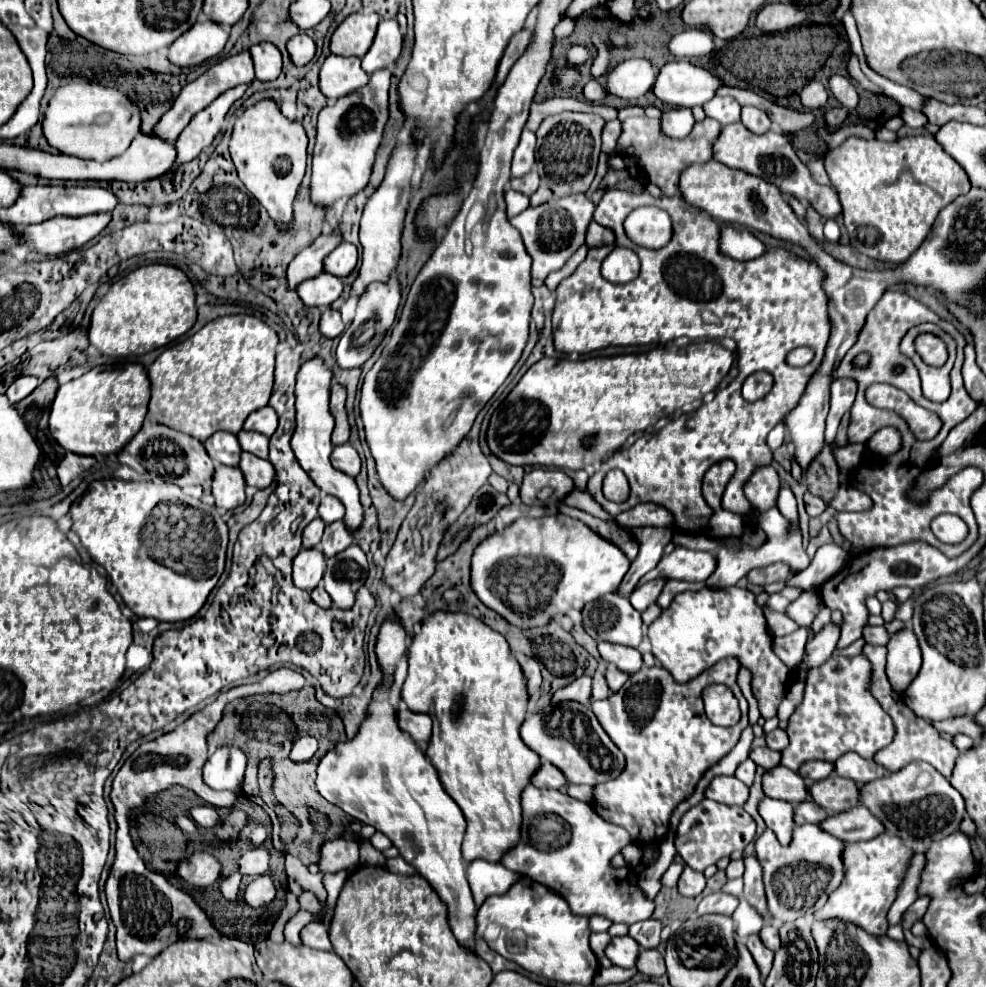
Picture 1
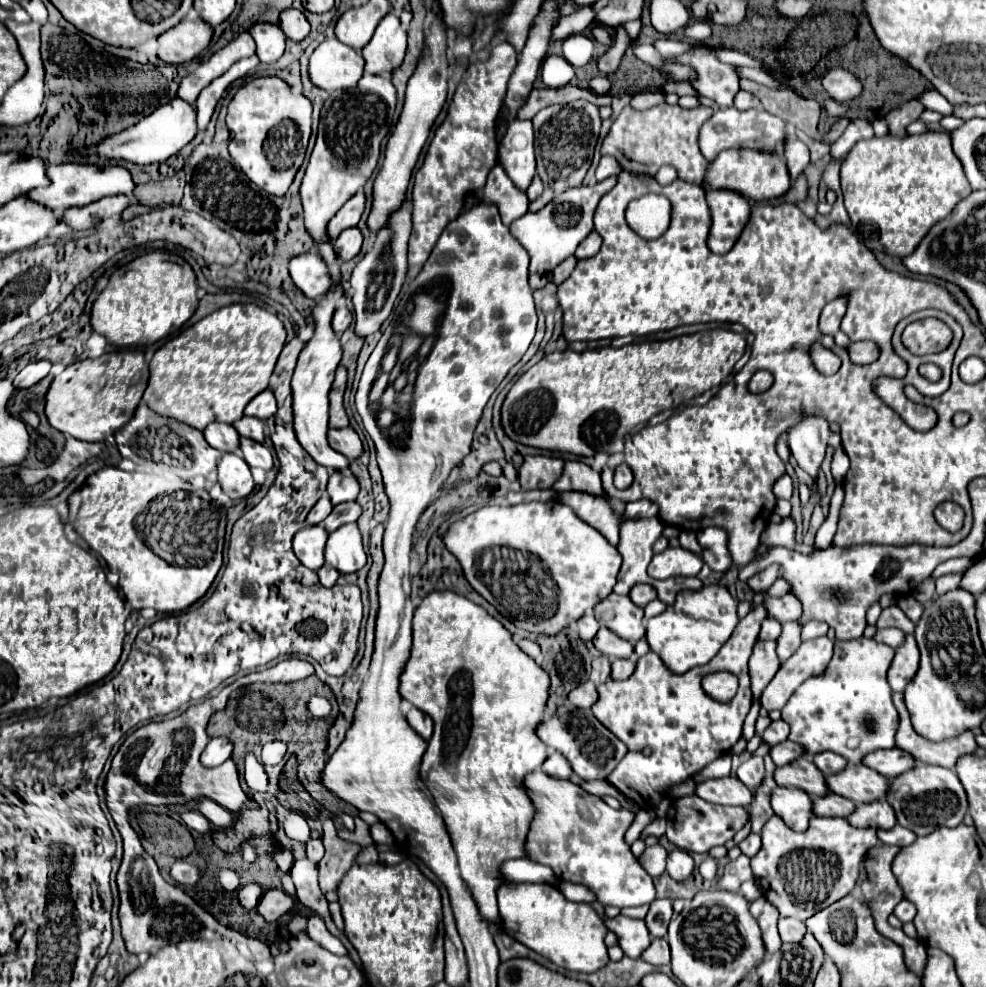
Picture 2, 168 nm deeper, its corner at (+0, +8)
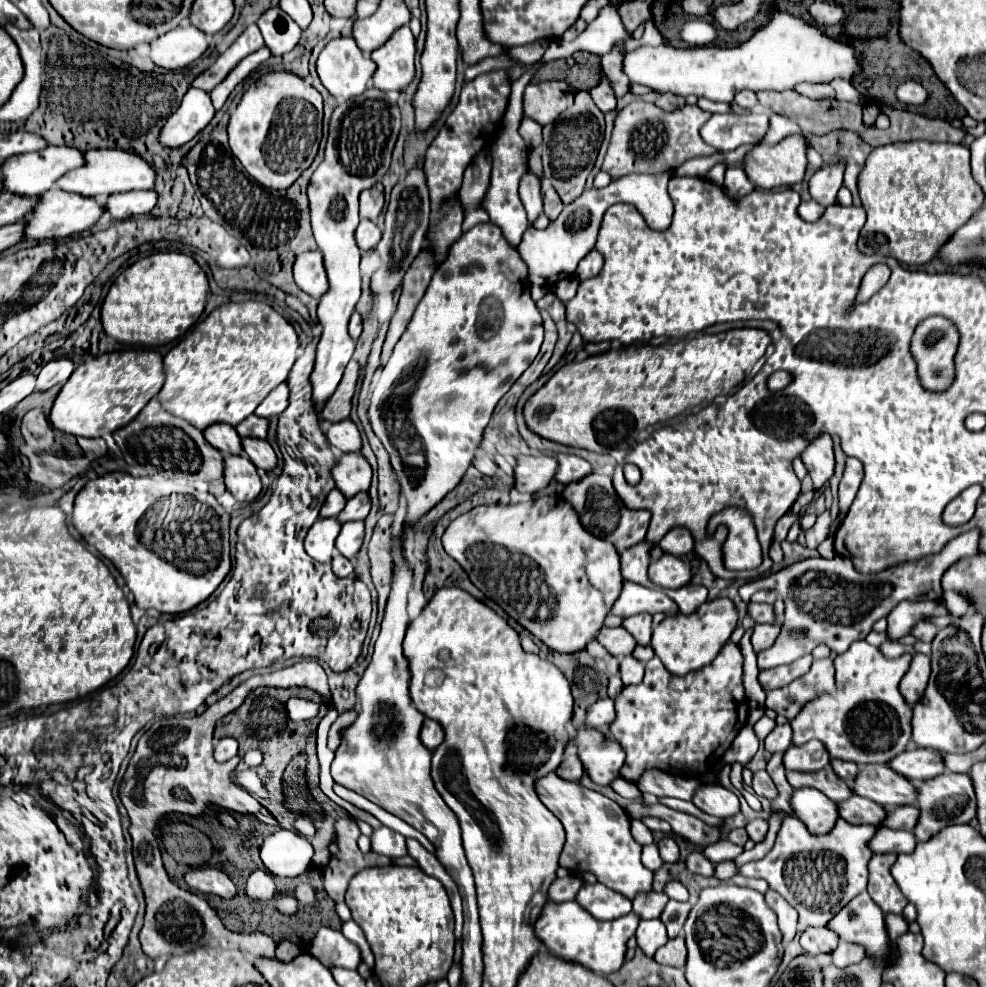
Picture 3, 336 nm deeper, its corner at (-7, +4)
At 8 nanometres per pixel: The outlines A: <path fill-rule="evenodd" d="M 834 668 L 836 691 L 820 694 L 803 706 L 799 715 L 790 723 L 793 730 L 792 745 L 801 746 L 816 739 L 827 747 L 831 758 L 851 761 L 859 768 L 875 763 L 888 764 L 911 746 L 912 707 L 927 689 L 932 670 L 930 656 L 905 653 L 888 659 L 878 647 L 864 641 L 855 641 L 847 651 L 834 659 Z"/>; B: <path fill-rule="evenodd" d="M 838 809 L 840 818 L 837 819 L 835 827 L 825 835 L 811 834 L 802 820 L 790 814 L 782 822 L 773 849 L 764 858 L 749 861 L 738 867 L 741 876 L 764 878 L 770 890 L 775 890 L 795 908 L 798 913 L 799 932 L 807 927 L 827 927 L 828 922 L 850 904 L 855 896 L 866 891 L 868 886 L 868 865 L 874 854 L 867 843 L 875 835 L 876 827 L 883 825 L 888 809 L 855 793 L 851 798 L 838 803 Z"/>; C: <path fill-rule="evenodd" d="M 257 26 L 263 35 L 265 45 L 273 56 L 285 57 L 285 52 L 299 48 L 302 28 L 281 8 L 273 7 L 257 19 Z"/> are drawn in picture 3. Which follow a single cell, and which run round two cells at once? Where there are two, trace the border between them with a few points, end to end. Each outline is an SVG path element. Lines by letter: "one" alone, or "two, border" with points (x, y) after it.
A: two, border (912, 656), (910, 664), (899, 681), (898, 686), (899, 693), (911, 707)
B: two, border (840, 818), (842, 817), (850, 823), (871, 823), (875, 827)
C: one

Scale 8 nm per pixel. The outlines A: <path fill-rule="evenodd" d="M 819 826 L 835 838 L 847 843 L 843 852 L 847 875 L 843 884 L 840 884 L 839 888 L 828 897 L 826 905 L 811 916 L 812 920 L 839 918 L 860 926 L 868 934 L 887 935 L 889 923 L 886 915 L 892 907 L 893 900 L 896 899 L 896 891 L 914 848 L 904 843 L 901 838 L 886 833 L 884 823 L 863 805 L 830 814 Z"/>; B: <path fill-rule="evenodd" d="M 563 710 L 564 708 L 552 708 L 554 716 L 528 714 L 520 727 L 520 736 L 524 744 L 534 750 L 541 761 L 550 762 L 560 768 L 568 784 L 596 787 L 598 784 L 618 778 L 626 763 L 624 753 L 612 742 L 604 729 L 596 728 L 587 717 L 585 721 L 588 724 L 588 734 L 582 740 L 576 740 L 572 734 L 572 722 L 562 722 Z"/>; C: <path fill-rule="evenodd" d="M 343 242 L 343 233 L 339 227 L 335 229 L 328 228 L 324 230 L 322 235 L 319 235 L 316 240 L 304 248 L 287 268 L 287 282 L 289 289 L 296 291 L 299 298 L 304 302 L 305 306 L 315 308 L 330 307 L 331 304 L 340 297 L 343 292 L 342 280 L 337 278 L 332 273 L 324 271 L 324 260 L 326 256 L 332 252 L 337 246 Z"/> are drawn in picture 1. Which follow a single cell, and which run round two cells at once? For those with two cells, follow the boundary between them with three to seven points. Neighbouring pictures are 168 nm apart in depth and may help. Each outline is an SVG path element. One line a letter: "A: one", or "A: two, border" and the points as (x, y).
A: two, border (884, 830), (871, 839), (847, 843)
B: one
C: two, border (323, 271), (303, 279), (295, 287), (295, 290)

